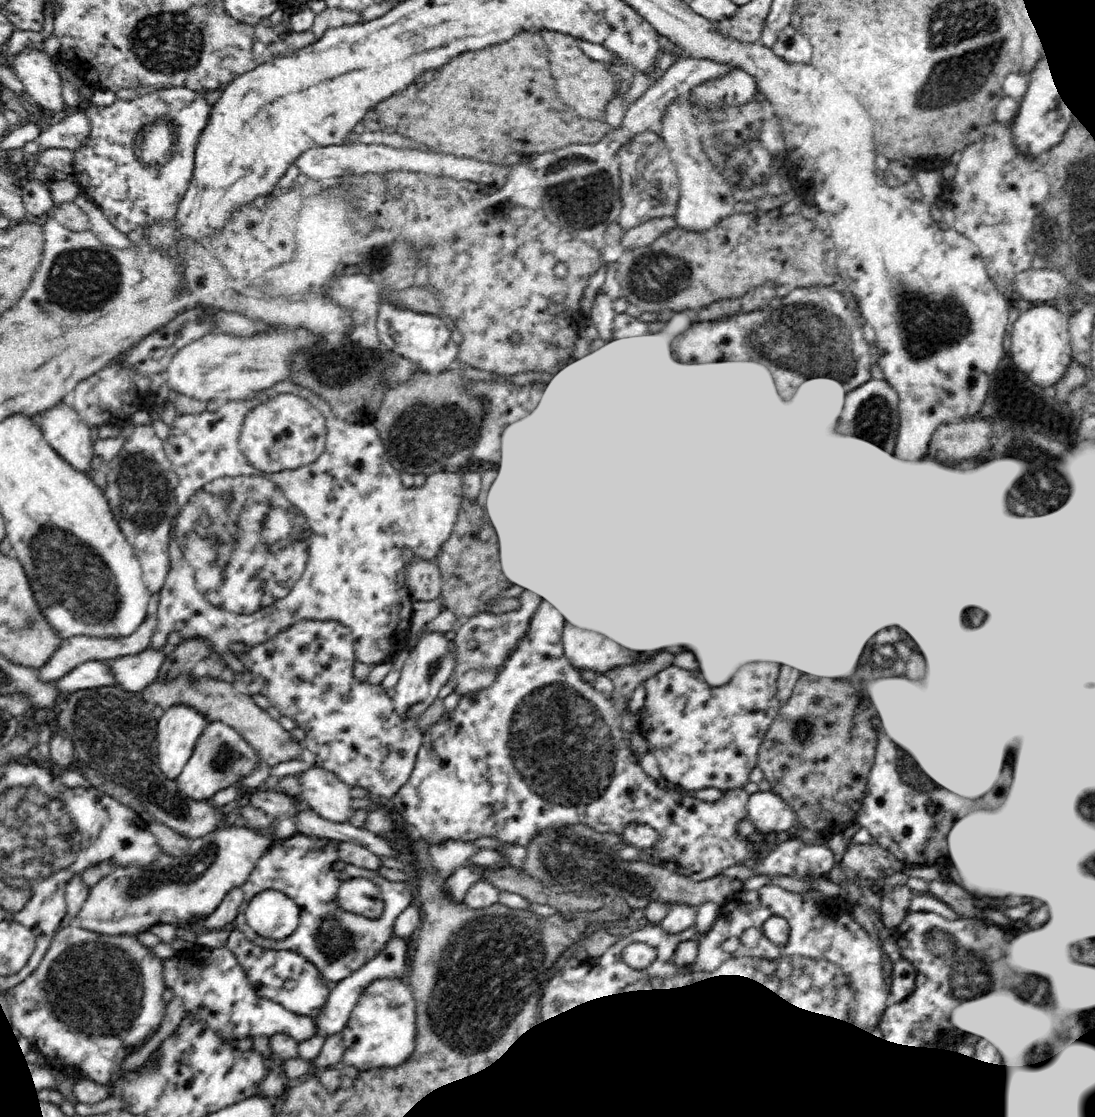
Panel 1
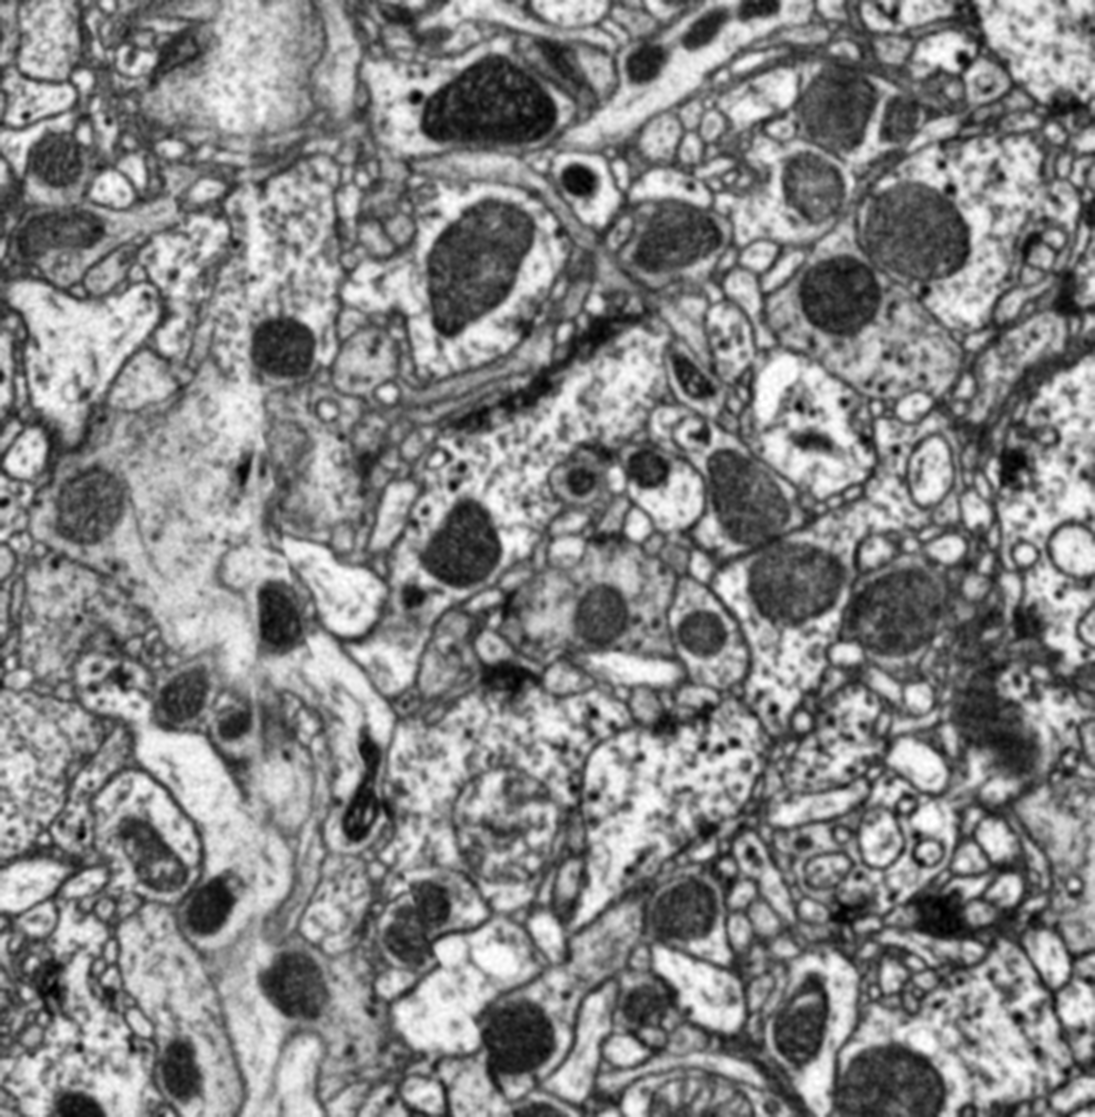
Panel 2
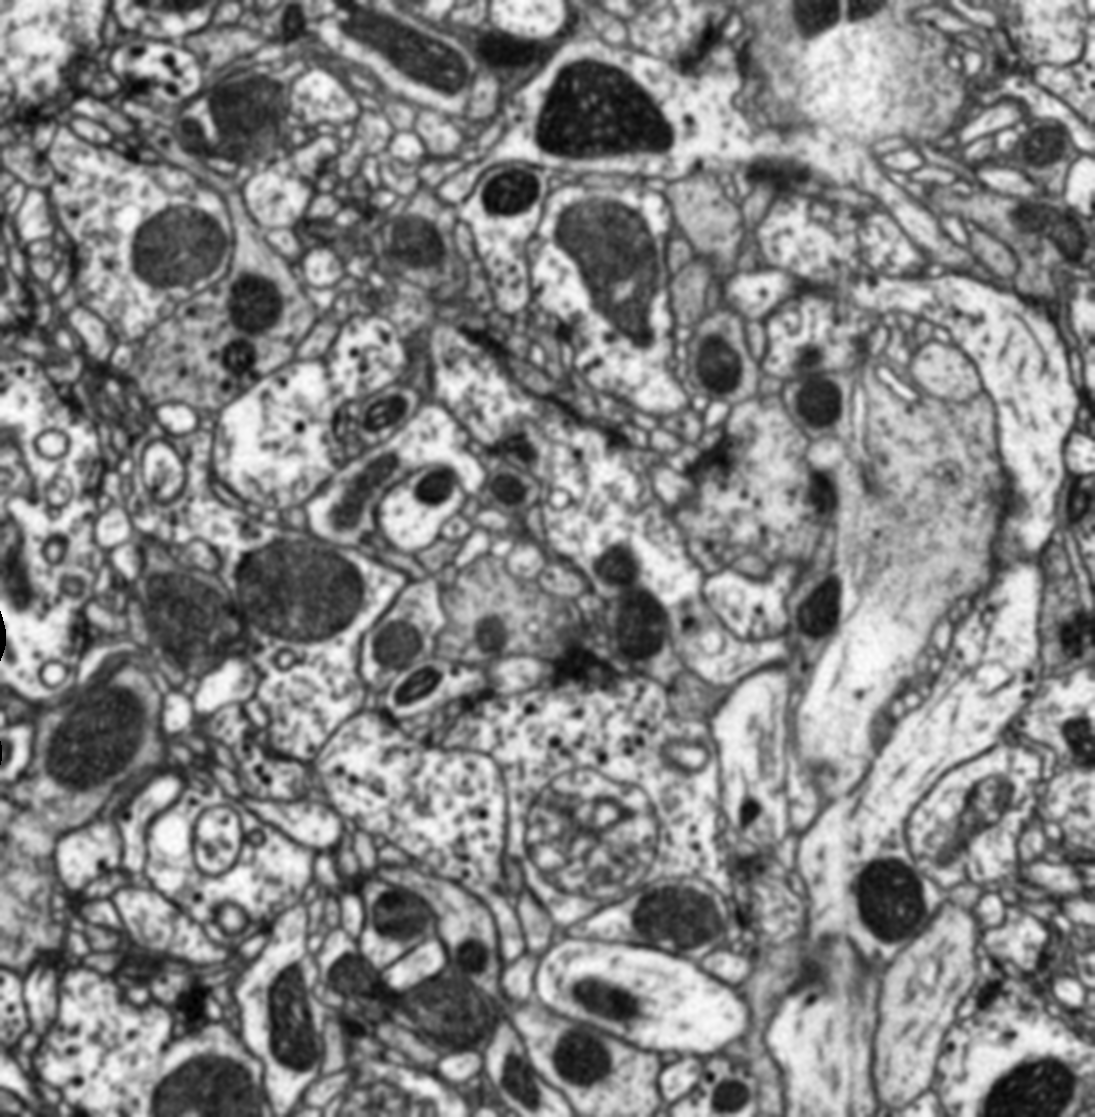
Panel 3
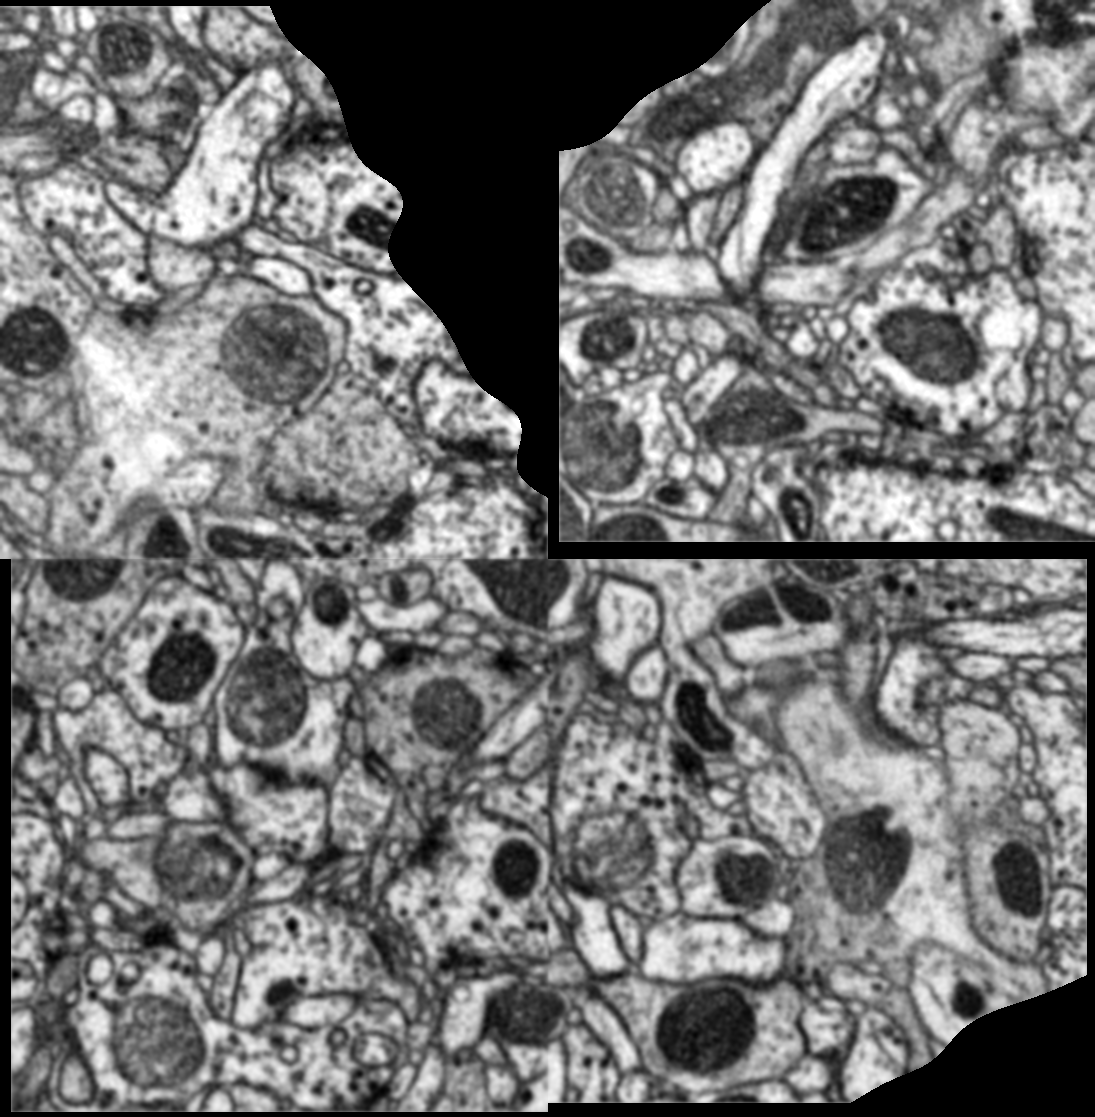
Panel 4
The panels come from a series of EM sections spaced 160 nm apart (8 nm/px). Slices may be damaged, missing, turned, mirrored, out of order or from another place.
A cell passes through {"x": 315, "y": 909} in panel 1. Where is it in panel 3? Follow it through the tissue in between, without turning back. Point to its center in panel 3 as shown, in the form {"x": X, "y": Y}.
{"x": 266, "y": 879}

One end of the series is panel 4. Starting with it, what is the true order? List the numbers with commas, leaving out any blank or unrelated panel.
4, 2, 3, 1

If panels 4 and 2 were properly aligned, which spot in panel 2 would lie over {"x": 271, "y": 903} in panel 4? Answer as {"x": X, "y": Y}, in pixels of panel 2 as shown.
{"x": 848, "y": 686}

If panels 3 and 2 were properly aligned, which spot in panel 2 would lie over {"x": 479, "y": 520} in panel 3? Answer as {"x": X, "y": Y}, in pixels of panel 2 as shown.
{"x": 611, "y": 509}

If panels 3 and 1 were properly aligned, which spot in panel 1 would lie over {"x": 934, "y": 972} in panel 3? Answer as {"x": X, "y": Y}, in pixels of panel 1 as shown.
{"x": 4, "y": 262}

